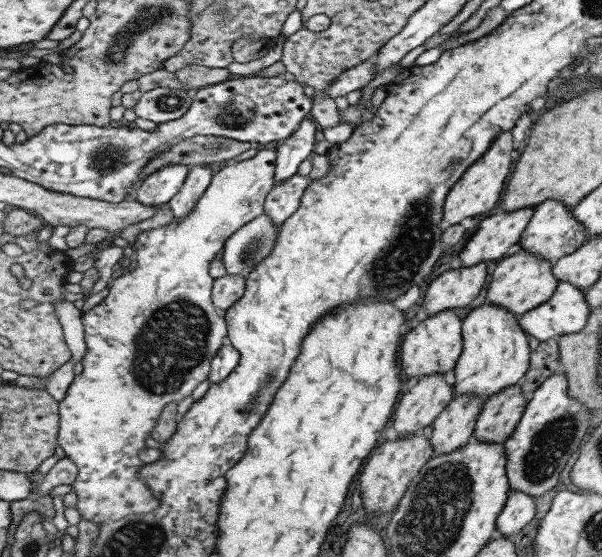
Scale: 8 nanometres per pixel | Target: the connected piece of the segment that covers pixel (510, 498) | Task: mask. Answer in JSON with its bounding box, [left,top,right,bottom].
[495,490,535,538]

